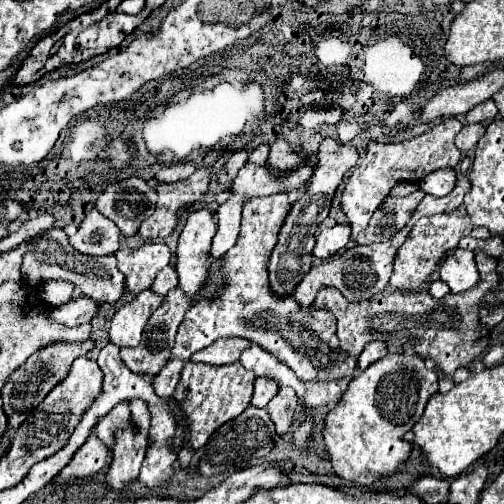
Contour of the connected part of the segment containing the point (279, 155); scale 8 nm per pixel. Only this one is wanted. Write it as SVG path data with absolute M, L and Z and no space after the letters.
M279 138L279 140L275 140L273 146L271 146L267 164L269 164L271 168L275 168L275 170L285 172L285 170L291 170L291 168L303 164L305 160L307 160L305 154L295 152L295 150L289 146L289 142L285 142L283 138Z

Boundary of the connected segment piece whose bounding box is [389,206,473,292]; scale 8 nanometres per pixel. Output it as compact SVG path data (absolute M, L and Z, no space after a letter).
M459 206L457 210L453 212L445 212L445 214L437 214L437 216L431 216L431 218L421 218L409 238L405 240L405 244L399 248L397 252L397 258L395 258L395 264L393 264L393 276L391 276L391 286L399 288L399 290L411 290L411 292L417 292L421 286L425 286L425 282L431 280L431 274L437 270L437 266L441 264L441 260L457 248L459 240L463 236L469 236L471 232L471 222L469 222L469 216L467 216L467 210L465 206Z

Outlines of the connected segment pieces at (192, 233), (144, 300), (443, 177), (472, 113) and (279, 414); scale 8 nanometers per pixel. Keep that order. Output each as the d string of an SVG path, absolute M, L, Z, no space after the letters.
M197 208L189 212L179 236L175 264L179 274L179 288L183 288L187 296L195 296L207 280L207 270L211 266L209 250L215 232L217 224L211 210Z
M143 290L129 304L121 306L111 318L109 328L111 342L117 346L137 346L147 320L163 302L165 296L153 290Z
M441 168L441 170L435 170L433 174L427 174L427 178L423 178L423 182L419 184L427 194L433 194L433 196L445 196L453 190L457 182L457 174L453 168Z
M493 100L481 102L481 104L477 104L475 108L471 108L467 112L467 122L481 122L481 124L485 124L485 122L497 118L497 114L499 112L497 112L497 106L495 106Z
M279 388L277 396L269 402L267 412L271 414L271 420L277 426L277 434L285 434L291 428L297 404L299 404L299 398L293 388Z

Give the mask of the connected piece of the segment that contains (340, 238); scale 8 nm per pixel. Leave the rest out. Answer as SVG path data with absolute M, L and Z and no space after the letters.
M337 224L329 230L323 230L317 238L317 244L313 248L313 254L317 258L329 258L333 256L337 250L345 248L345 244L349 242L351 236L351 226L349 224Z

